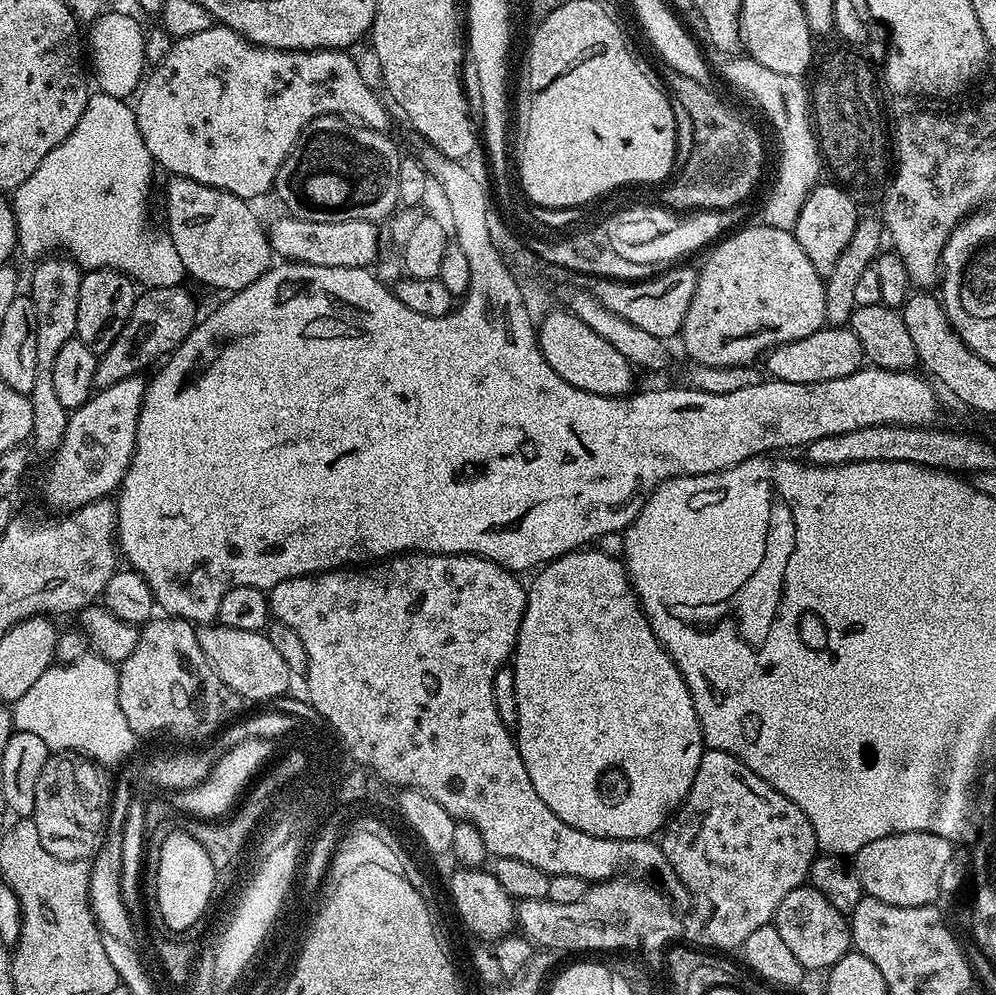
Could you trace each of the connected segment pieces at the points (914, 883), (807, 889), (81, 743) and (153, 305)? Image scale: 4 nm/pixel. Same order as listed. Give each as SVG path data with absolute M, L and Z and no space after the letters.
M890 834L862 846L854 857L854 867L865 893L878 898L878 902L890 902L890 906L935 905L942 896L942 869L950 863L953 851L953 841L938 834Z
M801 886L790 890L786 898L782 898L782 906L778 906L774 927L778 934L790 946L794 958L806 970L821 968L827 970L838 962L852 948L852 930L850 920L845 913L834 910L818 890L810 886Z
M95 654L48 668L22 698L15 700L15 731L38 734L53 753L72 751L105 766L123 765L137 751L138 738L122 714L122 706L118 706L119 681L117 665Z
M184 286L150 288L137 295L134 310L130 310L130 318L126 318L126 326L122 326L122 334L118 334L110 350L97 359L93 389L109 388L114 386L114 382L139 376L145 371L143 368L151 369L157 362L172 355L172 351L191 334L198 323L196 300L186 289Z

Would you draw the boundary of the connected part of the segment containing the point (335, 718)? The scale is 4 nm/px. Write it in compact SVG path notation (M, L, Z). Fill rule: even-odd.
M410 552L397 554L387 562L380 562L375 566L356 566L351 570L292 576L272 587L268 592L268 606L271 615L279 623L290 626L290 630L294 630L298 638L302 638L302 646L306 646L308 696L316 707L315 715L336 724L336 729L346 737L346 746L351 746L352 753L360 756L362 762L376 764L376 769L384 772L384 776L392 776L392 780L404 780L404 784L417 784L457 821L473 824L478 834L482 834L482 842L493 857L518 858L518 862L538 866L538 870L542 870L548 876L574 874L574 878L582 878L589 882L611 880L612 877L627 873L629 870L636 874L665 872L663 887L667 895L677 905L684 903L687 905L690 900L688 891L684 888L683 882L669 870L666 858L655 839L607 840L594 834L586 834L582 830L574 830L574 826L566 826L566 822L562 822L562 818L558 818L558 814L554 814L554 810L550 810L550 806L546 806L546 802L538 798L538 790L534 790L534 782L530 782L526 762L522 762L516 737L504 725L502 718L498 718L498 706L494 706L494 678L498 670L505 667L513 655L528 601L525 585L523 583L520 585L520 580L521 577L517 573L508 572L494 561L481 556L441 556L435 552Z

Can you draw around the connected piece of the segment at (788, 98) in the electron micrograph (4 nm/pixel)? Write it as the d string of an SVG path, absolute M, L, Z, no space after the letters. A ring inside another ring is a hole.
M736 54L729 60L732 61L724 68L725 78L738 91L756 99L757 106L768 115L768 120L780 139L780 169L776 172L776 185L764 204L763 223L772 228L795 229L802 202L806 202L806 198L821 179L820 168L822 172L820 145L816 143L816 133L810 115L809 89L801 77L778 74L747 54Z

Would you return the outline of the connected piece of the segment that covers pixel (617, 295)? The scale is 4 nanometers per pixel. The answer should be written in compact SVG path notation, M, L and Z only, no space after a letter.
M672 266L659 274L649 276L646 280L629 282L626 280L597 279L594 295L614 314L621 316L626 322L632 322L641 330L654 334L654 338L668 342L679 337L680 327L686 318L686 310L690 310L690 302L694 298L696 289L697 269L678 268Z

